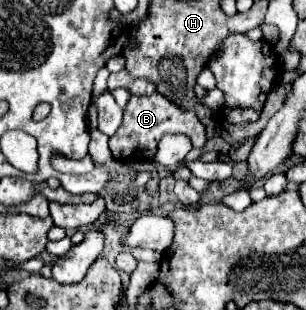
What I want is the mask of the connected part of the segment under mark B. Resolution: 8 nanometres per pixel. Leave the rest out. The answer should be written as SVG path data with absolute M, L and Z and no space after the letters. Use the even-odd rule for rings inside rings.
M152 94L152 96L144 96L144 98L136 98L130 96L130 102L124 108L124 120L122 126L118 128L118 132L110 138L110 150L112 156L116 160L124 160L124 158L136 158L136 160L152 160L156 156L158 150L158 142L166 136L166 134L184 134L192 140L194 148L202 148L206 144L206 136L204 136L204 124L196 118L196 114L188 114L180 108L176 108L176 104L168 102L162 94Z

